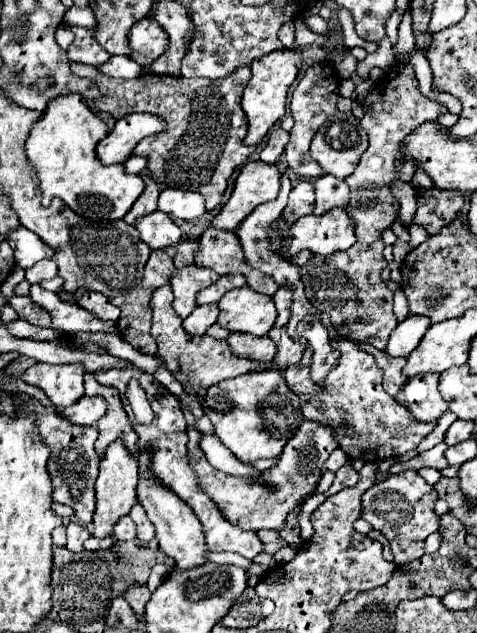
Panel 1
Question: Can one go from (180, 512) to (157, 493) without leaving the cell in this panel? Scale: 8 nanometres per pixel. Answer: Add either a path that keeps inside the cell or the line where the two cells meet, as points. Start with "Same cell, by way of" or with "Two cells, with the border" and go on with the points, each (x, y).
Same cell, by way of (167, 506)

